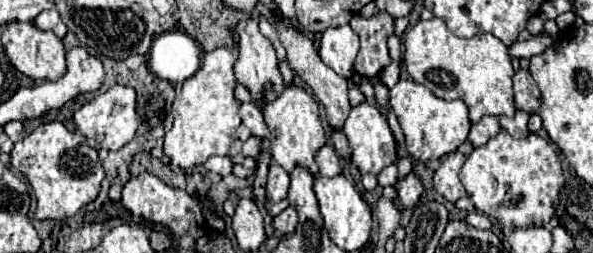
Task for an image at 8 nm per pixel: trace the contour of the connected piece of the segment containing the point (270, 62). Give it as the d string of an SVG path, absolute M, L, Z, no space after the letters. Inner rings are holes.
M240 21L236 25L236 33L240 37L240 55L234 65L236 81L242 83L254 95L254 103L262 107L260 97L264 95L264 83L272 83L274 91L270 95L278 95L278 91L284 87L278 71L276 51L272 43L260 33L256 21Z

